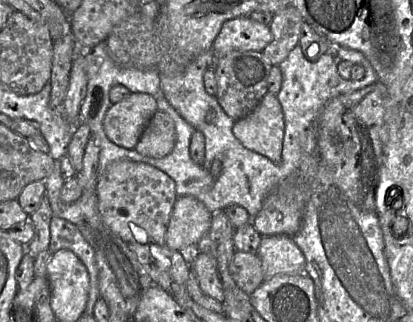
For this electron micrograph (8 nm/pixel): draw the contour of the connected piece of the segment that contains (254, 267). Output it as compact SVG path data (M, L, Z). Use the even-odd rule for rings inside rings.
M237 251L234 253L230 273L247 295L251 295L264 281L262 263L258 254Z

